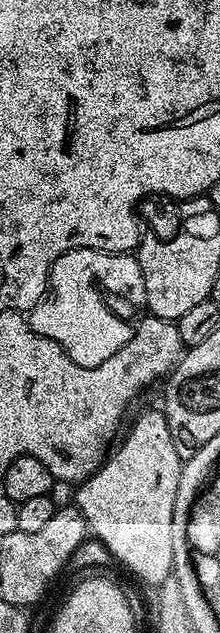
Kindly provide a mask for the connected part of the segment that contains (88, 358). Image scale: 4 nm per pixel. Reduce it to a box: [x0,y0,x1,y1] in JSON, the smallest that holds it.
[28,248,146,366]

